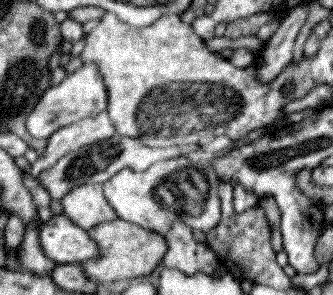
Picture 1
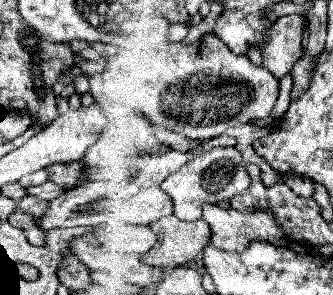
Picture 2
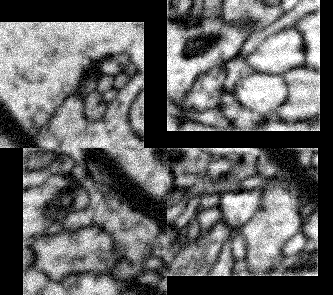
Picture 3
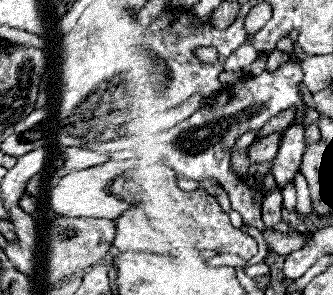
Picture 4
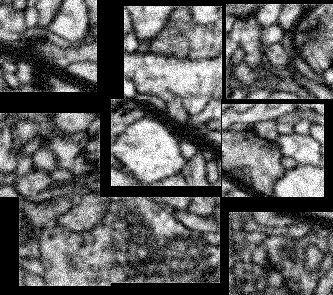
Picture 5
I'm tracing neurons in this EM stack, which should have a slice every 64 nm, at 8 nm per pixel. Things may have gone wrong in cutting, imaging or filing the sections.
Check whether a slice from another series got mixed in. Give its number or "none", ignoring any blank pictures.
5

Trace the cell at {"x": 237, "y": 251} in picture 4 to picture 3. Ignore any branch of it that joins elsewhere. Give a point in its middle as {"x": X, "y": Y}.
{"x": 135, "y": 236}

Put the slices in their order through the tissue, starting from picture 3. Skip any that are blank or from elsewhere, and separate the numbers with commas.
3, 2, 1, 4

